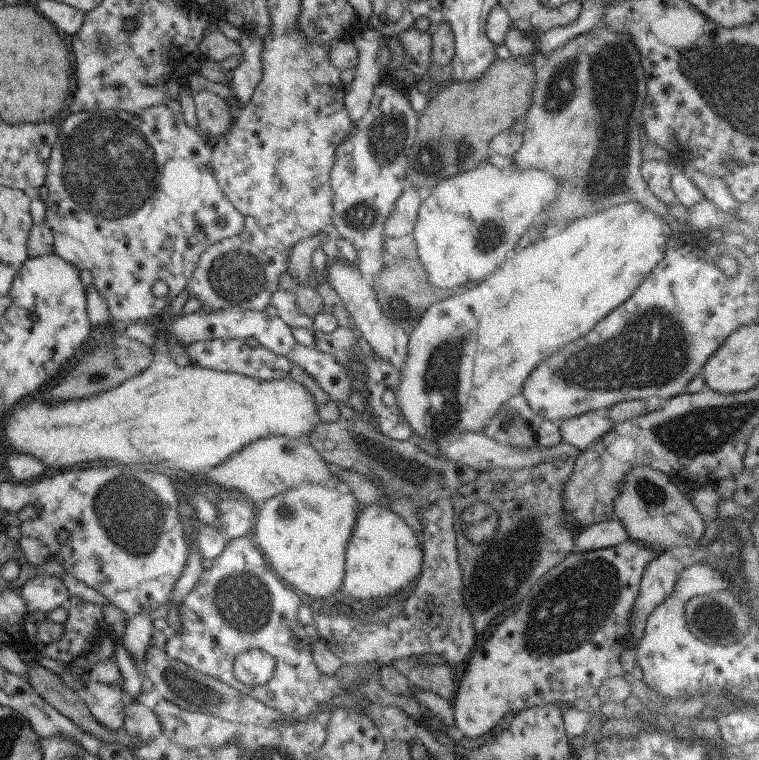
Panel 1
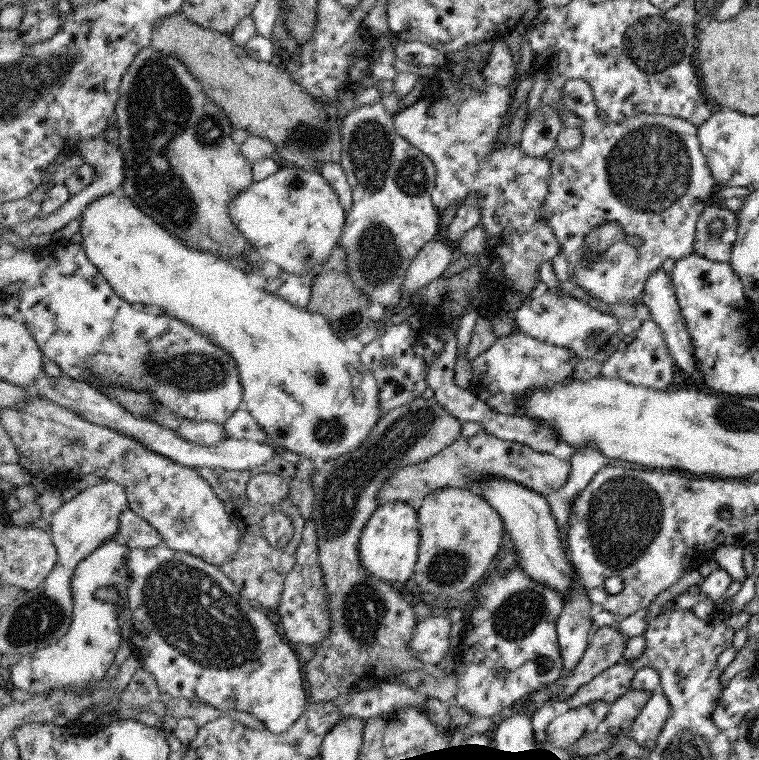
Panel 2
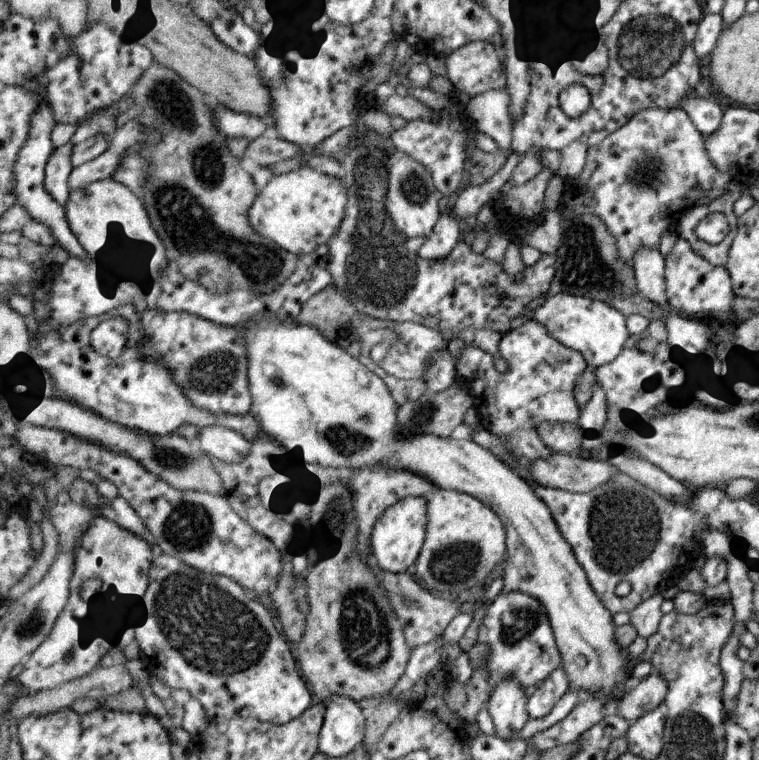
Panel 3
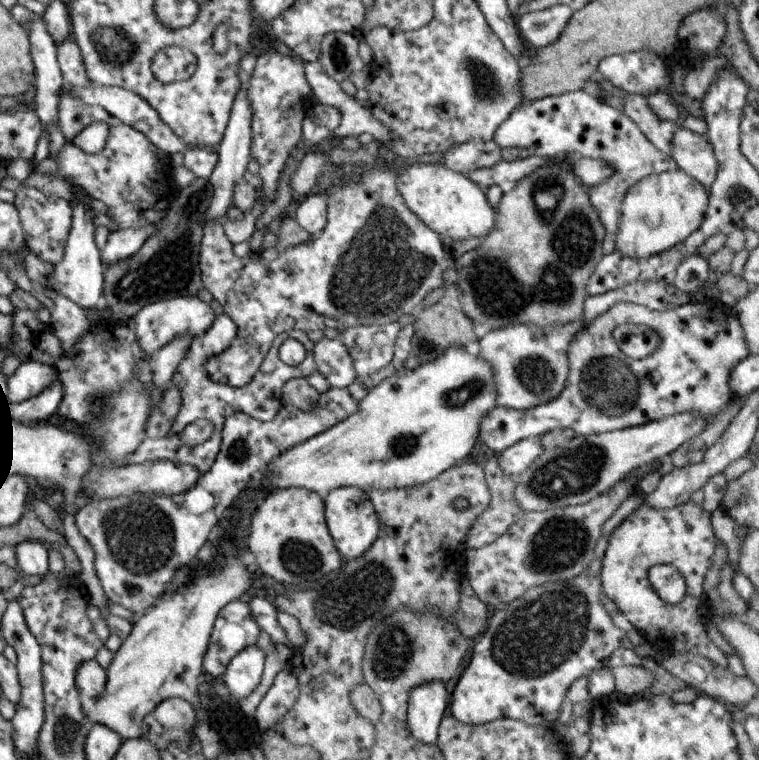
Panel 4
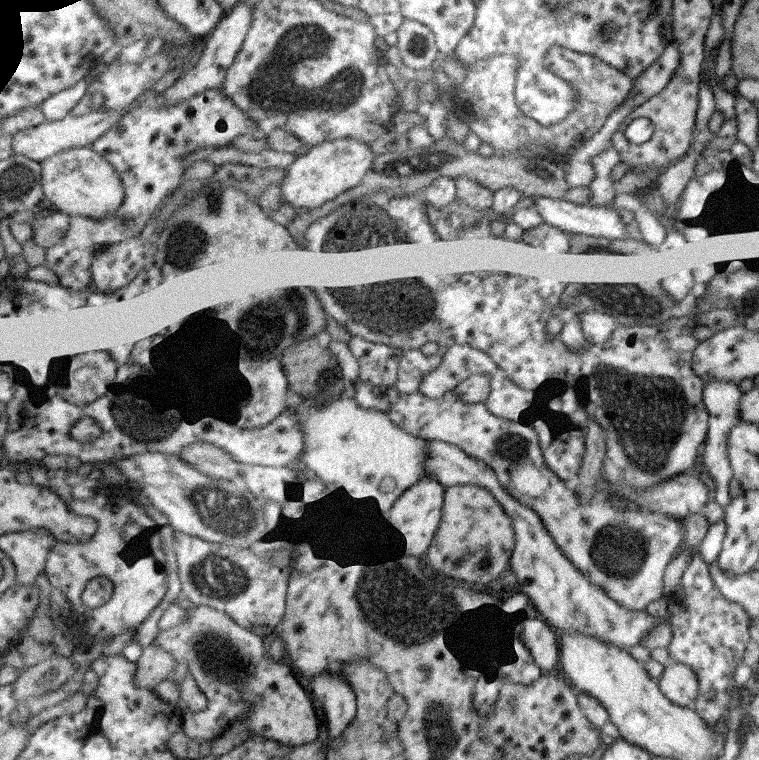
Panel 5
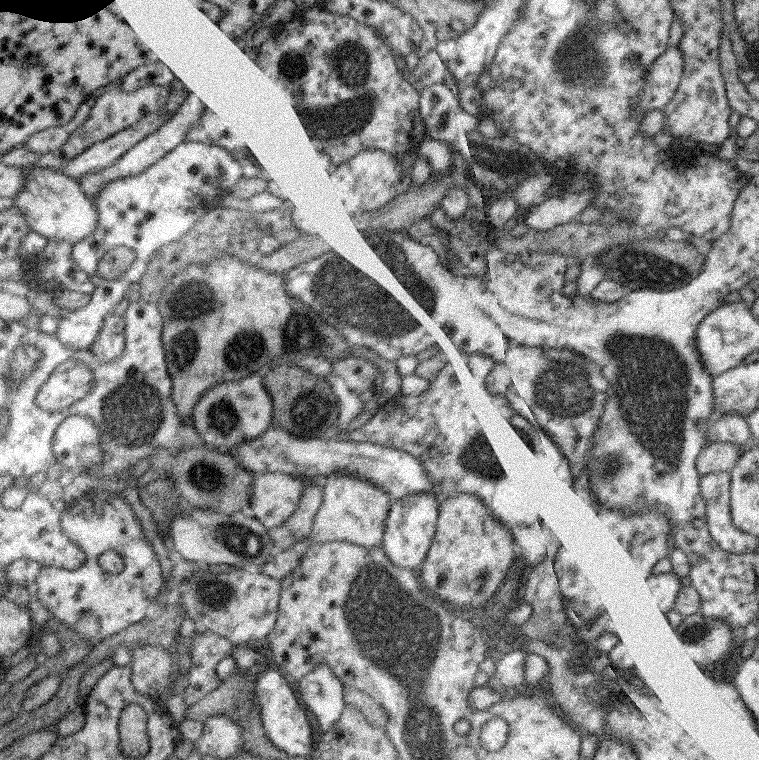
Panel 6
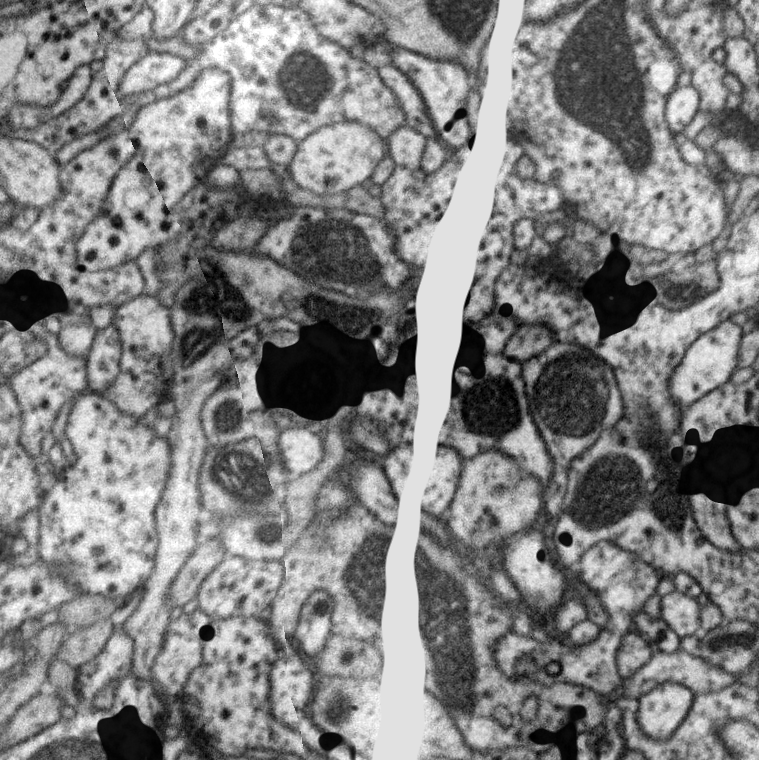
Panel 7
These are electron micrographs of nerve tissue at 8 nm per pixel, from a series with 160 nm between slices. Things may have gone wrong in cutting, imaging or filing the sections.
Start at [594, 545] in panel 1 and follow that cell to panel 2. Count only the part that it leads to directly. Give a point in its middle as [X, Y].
[139, 534]

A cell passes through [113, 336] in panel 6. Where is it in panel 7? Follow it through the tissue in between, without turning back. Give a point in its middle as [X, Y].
[105, 361]

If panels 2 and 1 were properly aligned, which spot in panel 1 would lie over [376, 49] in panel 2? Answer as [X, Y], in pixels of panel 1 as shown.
[382, 49]

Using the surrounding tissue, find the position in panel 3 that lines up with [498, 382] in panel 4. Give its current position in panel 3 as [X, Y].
[260, 382]

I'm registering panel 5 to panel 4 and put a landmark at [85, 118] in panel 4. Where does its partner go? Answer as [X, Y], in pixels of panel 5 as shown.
[672, 107]

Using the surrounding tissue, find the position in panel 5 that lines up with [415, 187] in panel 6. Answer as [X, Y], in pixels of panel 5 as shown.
[400, 165]

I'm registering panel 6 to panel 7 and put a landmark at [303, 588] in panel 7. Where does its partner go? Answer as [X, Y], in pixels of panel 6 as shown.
[311, 630]

